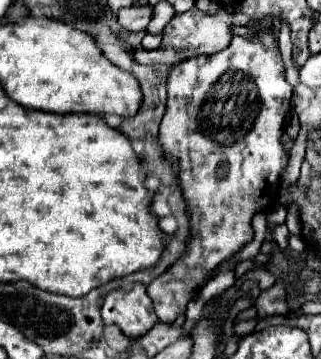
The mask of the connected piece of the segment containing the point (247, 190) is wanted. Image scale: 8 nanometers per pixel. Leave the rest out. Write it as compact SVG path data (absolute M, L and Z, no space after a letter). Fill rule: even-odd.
M262 29L252 39L234 35L230 45L216 55L198 55L176 63L168 75L166 87L168 101L160 123L158 143L162 147L164 161L178 169L182 195L188 205L190 241L186 253L148 285L148 295L154 301L158 319L174 321L186 311L188 301L198 295L198 289L208 281L208 275L216 269L216 265L254 239L254 231L250 227L254 213L268 209L272 197L278 193L280 171L288 161L282 151L280 137L284 129L284 113L292 99L292 85L286 81L286 67L278 51L274 29Z

